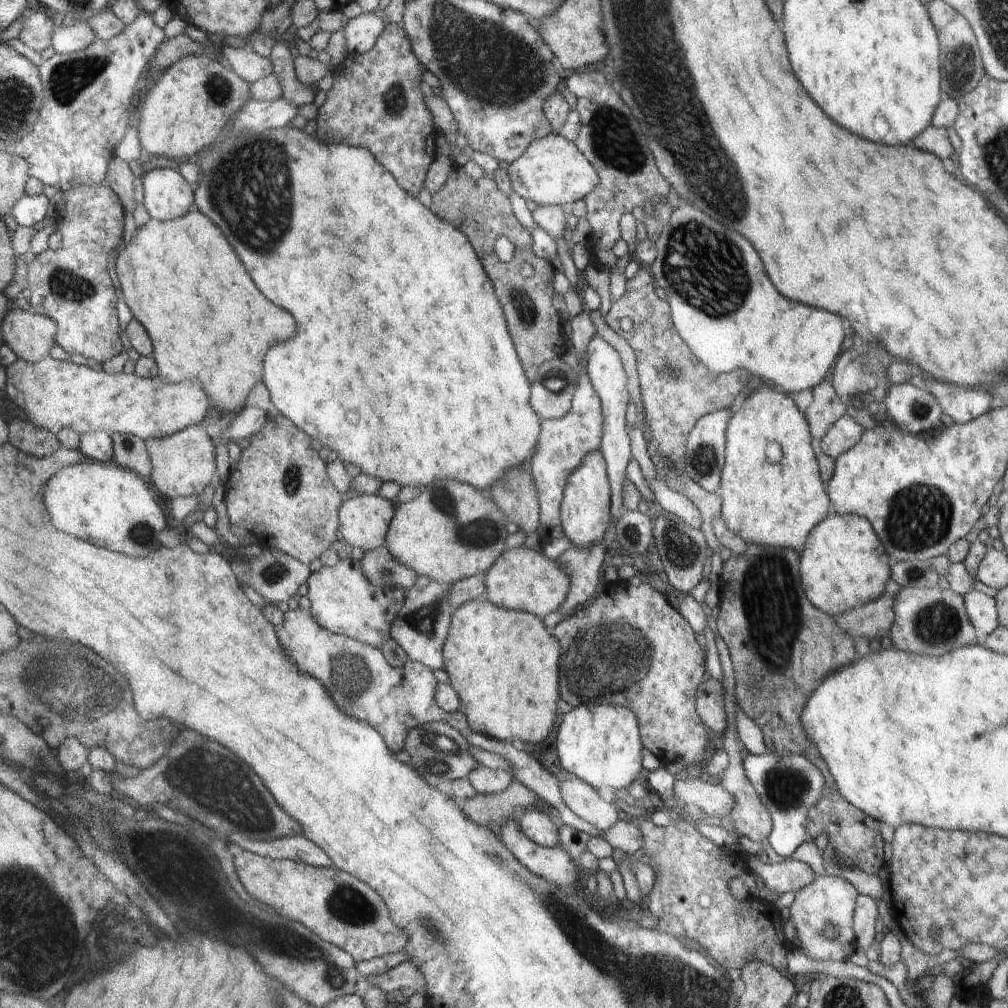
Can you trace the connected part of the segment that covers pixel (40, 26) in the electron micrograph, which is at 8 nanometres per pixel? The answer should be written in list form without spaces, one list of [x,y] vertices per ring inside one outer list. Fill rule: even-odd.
[[[44,8],[42,12],[37,10],[26,15],[19,38],[26,45],[41,53],[53,46],[55,30],[56,24],[54,24],[51,12]]]

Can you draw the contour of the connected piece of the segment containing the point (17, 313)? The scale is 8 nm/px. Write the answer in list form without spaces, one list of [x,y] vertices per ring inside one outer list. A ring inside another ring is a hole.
[[[16,306],[6,317],[2,332],[18,358],[28,362],[37,363],[52,356],[55,346],[59,344],[59,324],[56,320],[40,313],[32,314]]]

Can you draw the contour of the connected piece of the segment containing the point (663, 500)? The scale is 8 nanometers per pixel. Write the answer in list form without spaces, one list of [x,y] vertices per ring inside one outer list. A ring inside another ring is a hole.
[[[654,478],[652,482],[647,482],[655,499],[668,514],[675,514],[687,525],[694,529],[702,526],[702,517],[696,505],[683,494],[673,491],[664,480]]]

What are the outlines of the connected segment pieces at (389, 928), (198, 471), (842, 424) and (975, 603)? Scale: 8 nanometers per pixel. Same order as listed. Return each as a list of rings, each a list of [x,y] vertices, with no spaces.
[[[250,851],[238,852],[240,856],[236,858],[236,866],[250,896],[254,882],[256,898],[266,900],[264,904],[272,906],[278,914],[288,916],[290,920],[294,918],[324,941],[351,953],[356,962],[405,950],[407,932],[391,919],[383,897],[358,877],[350,876],[334,866],[315,867],[290,860],[261,857]]]
[[[200,426],[188,427],[168,438],[150,439],[147,445],[154,463],[152,479],[168,500],[198,496],[219,478],[216,464],[217,440],[212,440],[212,436]]]
[[[847,414],[842,415],[821,438],[820,450],[830,458],[836,459],[843,452],[852,448],[862,436],[865,428]]]
[[[968,591],[964,596],[968,616],[975,630],[982,634],[990,634],[995,628],[999,627],[998,611],[995,598],[986,595],[982,591]]]

